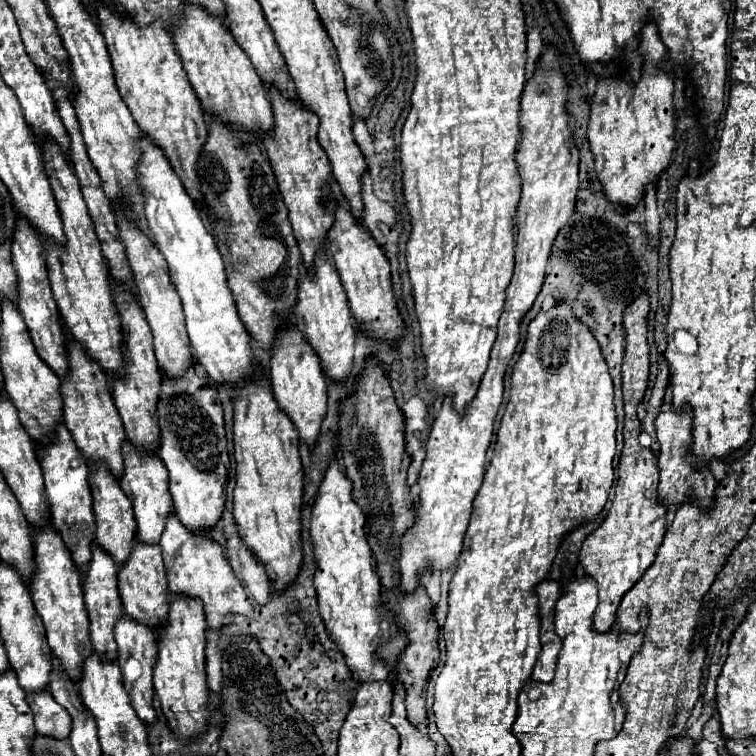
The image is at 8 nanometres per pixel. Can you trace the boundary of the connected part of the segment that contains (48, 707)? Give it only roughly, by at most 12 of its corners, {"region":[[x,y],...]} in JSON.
{"region":[[47,692],[27,694],[37,734],[69,738],[71,716]]}

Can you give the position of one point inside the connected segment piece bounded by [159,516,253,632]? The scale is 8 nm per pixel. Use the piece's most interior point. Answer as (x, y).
(196, 567)

